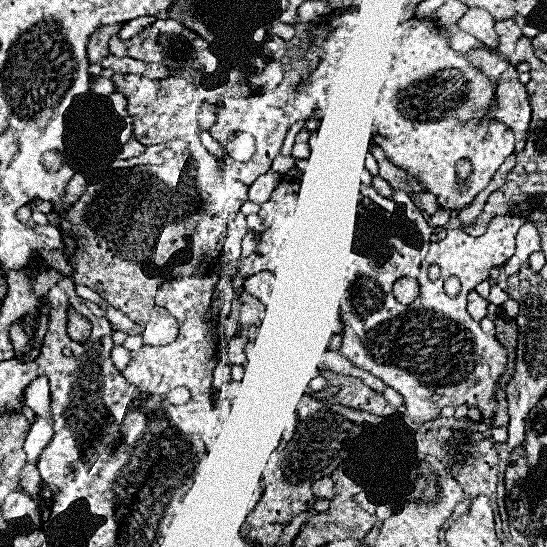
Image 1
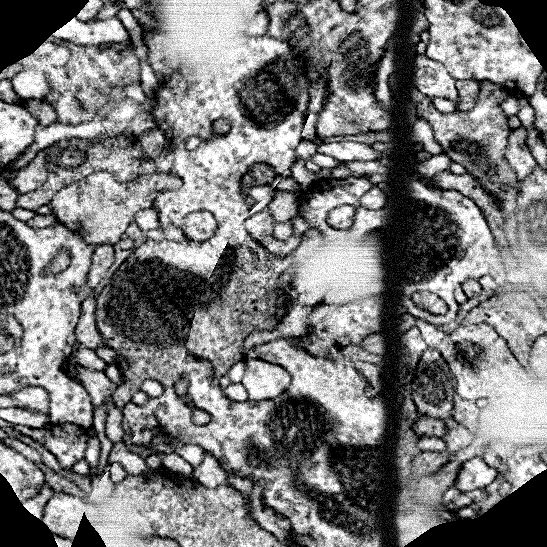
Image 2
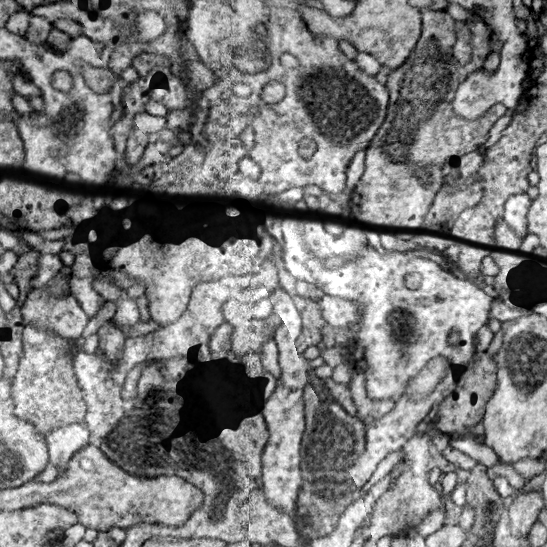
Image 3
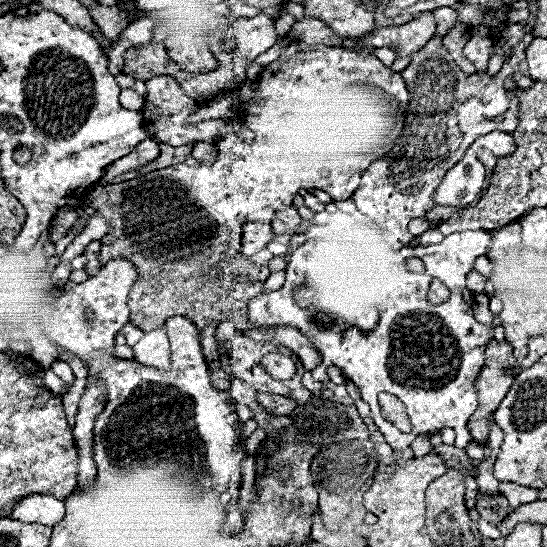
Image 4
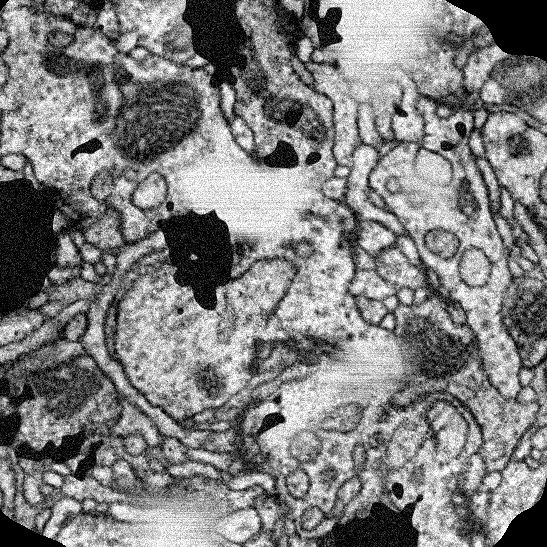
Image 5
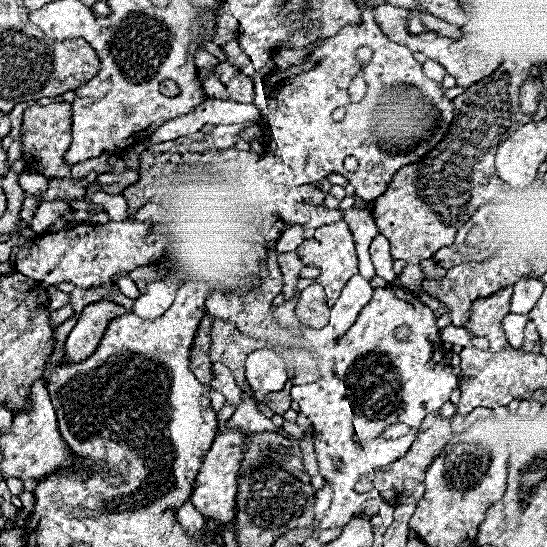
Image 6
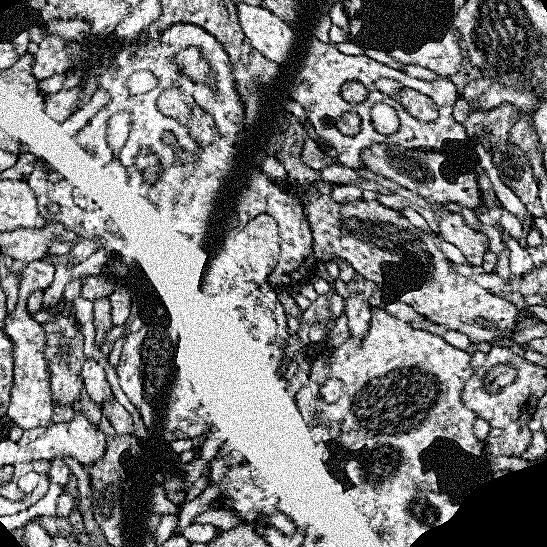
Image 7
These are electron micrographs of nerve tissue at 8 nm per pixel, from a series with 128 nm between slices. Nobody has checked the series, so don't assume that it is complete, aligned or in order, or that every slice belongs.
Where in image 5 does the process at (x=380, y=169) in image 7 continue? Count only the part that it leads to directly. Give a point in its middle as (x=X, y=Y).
(x=386, y=98)

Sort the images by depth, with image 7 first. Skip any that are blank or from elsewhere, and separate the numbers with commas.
7, 5, 3, 6, 4, 2, 1

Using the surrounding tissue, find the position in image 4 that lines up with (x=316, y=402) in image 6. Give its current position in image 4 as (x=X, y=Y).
(x=349, y=354)

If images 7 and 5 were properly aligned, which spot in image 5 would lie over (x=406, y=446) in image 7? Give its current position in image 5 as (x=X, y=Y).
(x=112, y=104)

